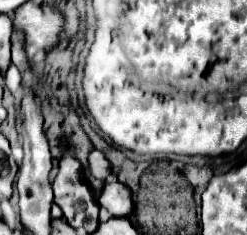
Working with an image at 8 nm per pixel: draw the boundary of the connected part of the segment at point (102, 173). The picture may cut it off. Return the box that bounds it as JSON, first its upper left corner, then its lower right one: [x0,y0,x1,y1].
[87,150,109,182]

